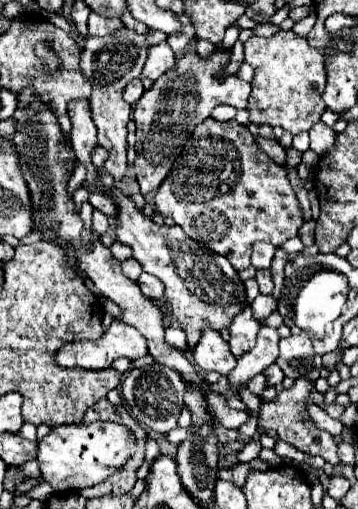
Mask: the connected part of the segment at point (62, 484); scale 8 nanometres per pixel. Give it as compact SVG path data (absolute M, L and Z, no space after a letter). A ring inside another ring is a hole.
M95 421L91 425L59 425L37 441L37 461L43 479L55 493L75 491L105 481L135 453L135 435L121 423Z

